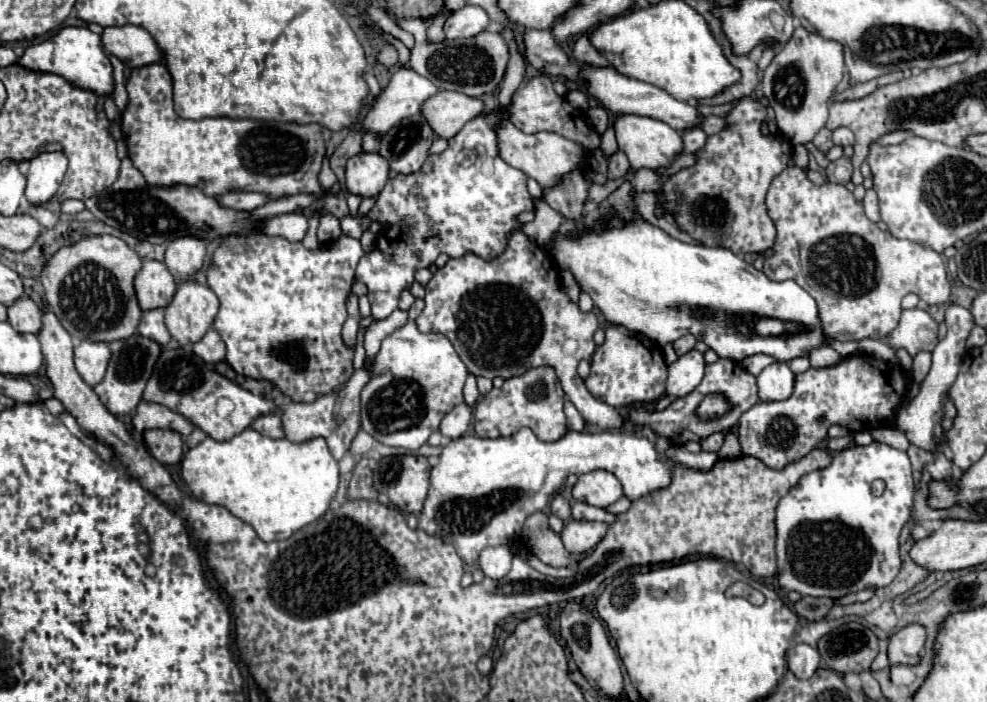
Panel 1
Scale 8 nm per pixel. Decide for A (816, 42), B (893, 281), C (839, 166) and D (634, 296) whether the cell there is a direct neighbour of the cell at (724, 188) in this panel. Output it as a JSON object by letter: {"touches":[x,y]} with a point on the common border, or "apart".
{"A":{"touches":[786,139]},"B":{"touches":[767,207]},"C":"apart","D":{"touches":[723,247]}}

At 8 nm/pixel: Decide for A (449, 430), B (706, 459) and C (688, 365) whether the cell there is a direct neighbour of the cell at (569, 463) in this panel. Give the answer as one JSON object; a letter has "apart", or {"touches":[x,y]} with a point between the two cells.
{"A":{"touches":[456,437]},"B":{"touches":[672,459]},"C":"apart"}

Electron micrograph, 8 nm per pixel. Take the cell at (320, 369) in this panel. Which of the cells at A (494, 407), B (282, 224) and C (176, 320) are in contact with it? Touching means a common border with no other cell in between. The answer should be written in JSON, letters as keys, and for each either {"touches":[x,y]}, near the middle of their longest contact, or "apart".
{"A":"apart","B":{"touches":[281,236]},"C":{"touches":[216,297]}}

